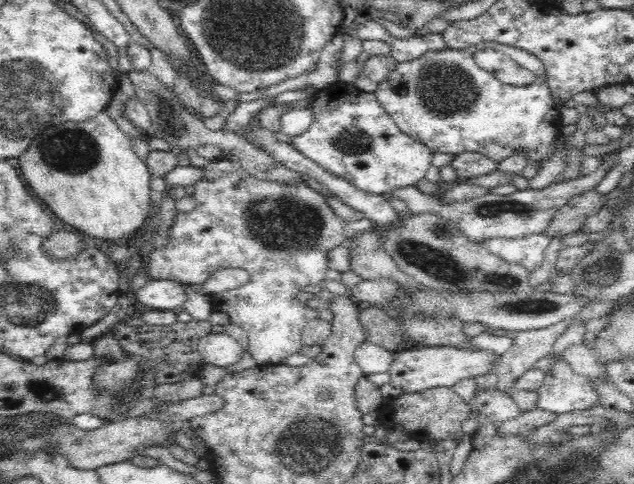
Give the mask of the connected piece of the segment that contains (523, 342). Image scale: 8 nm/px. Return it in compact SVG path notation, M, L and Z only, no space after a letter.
M572 318L544 329L520 331L517 337L513 338L513 348L499 356L499 366L495 367L499 389L511 389L513 382L519 379L524 371L531 369L538 360L549 355L554 343L571 322Z

